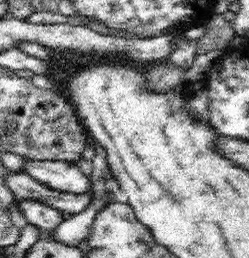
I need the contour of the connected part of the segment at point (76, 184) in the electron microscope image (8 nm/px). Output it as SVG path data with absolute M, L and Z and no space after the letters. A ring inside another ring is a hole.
M26 158L21 172L33 177L39 184L59 192L82 193L93 186L91 179L77 165L63 160Z

